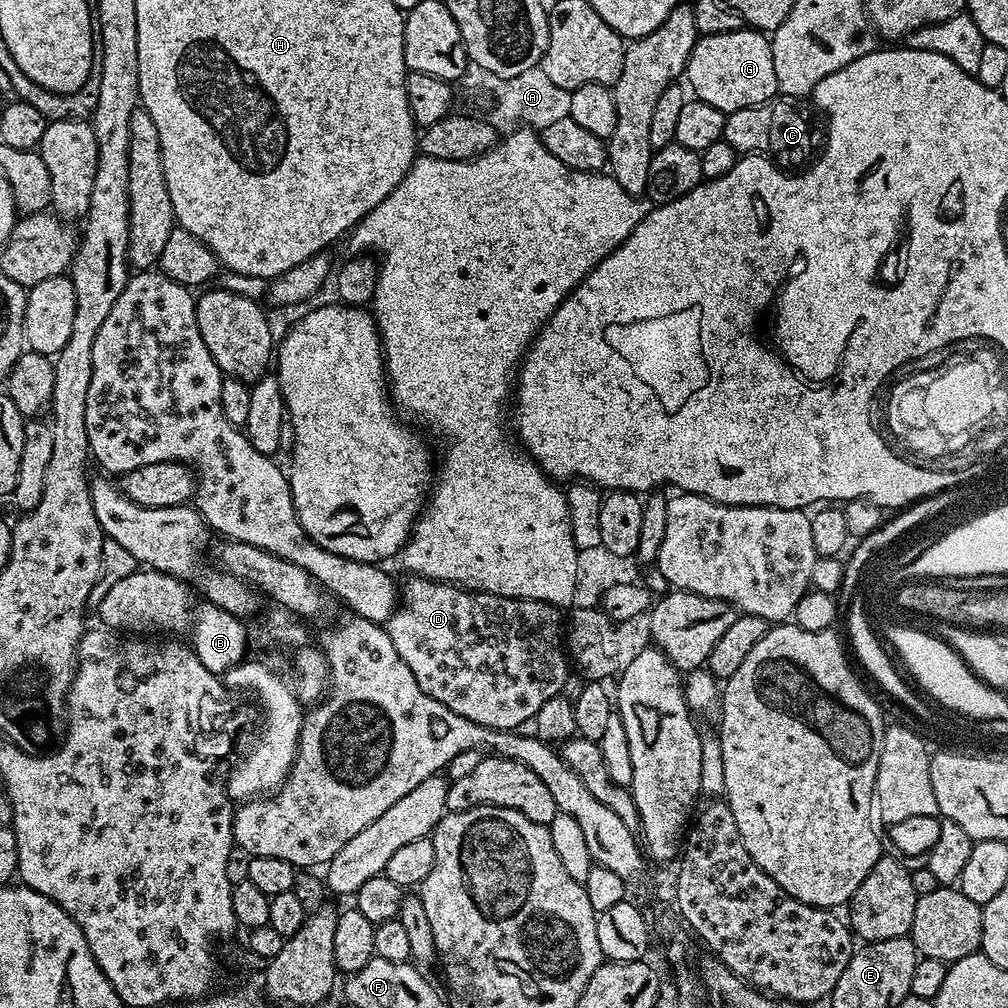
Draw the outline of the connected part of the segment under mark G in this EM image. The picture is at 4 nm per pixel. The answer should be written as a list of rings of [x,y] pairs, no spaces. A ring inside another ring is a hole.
[[[745,26],[713,36],[700,36],[688,59],[687,87],[697,100],[725,114],[764,104],[777,95],[772,41],[765,33]]]

